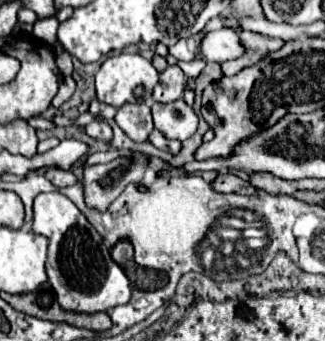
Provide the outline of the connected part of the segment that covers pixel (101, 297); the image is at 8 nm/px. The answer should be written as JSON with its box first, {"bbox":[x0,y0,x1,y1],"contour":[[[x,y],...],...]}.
{"bbox":[32,193,130,313],"contour":[[[40,193],[34,199],[32,231],[48,239],[46,275],[62,309],[72,313],[108,313],[130,301],[130,281],[118,263],[110,257],[104,239],[76,209],[76,205],[56,193]]]}

